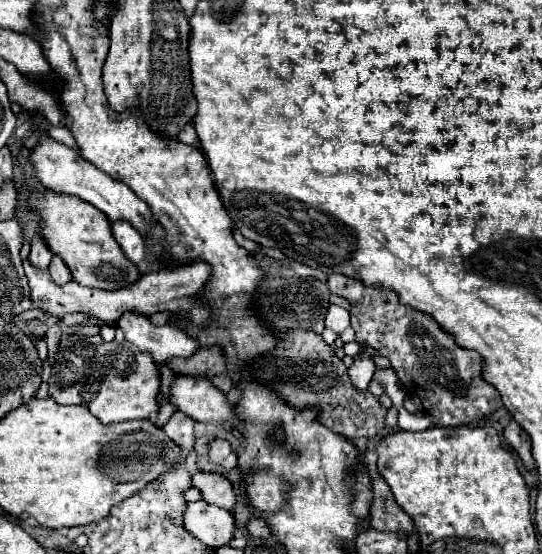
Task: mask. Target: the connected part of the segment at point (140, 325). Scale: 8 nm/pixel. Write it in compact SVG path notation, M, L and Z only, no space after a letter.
M125 312L123 318L117 320L119 330L123 330L125 340L135 344L141 352L149 352L157 364L167 362L167 358L189 358L199 350L199 344L183 334L183 330L175 326L153 326L147 316Z

